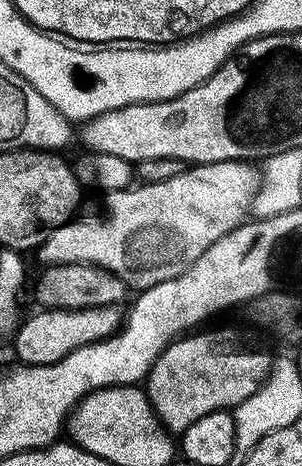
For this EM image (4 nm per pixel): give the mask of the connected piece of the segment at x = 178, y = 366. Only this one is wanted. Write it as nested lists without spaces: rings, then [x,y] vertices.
[[[211,329],[208,333],[195,331],[171,342],[161,351],[145,378],[145,392],[160,424],[172,435],[181,435],[189,423],[197,423],[201,415],[209,415],[218,409],[231,411],[258,391],[269,372],[269,358],[259,349],[243,342],[235,329]]]

